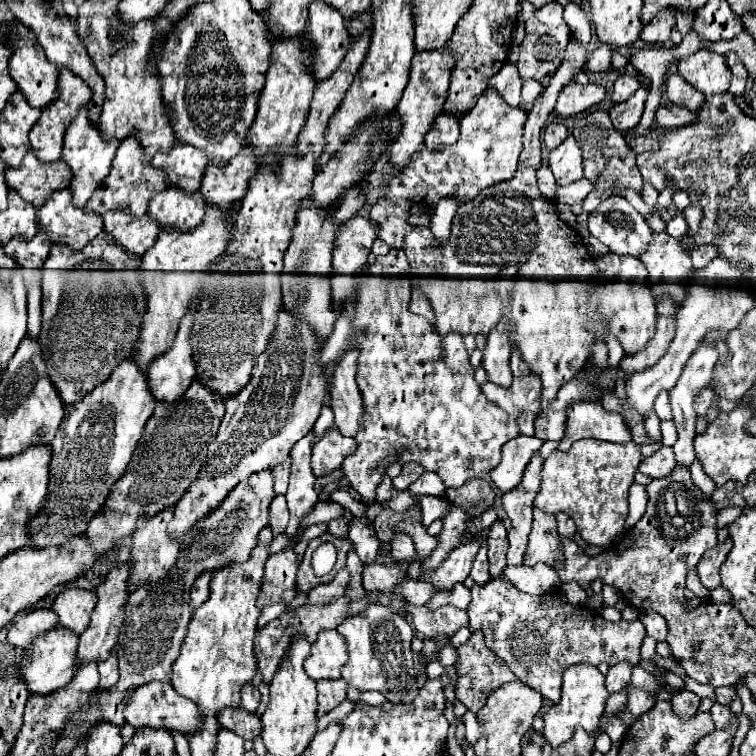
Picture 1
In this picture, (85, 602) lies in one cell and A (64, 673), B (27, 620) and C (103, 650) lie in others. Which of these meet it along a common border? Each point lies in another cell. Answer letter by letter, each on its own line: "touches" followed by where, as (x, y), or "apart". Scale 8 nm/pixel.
A: touches (69, 629)
B: touches (56, 615)
C: touches (91, 613)

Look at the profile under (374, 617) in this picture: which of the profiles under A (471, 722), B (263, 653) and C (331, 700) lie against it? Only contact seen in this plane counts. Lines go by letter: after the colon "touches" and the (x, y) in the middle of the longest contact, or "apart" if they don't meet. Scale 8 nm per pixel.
A: apart
B: touches (342, 621)
C: touches (344, 680)

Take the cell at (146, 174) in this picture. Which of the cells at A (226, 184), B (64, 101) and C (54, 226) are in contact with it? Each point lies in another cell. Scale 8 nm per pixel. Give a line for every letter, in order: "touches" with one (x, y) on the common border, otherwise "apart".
A: apart
B: apart
C: touches (92, 210)

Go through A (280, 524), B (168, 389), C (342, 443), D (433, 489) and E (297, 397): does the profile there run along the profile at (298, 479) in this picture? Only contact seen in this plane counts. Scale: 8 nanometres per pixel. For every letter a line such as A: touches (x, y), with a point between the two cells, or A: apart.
A: touches (288, 513)
B: apart
C: touches (310, 462)
D: apart
E: touches (299, 440)

